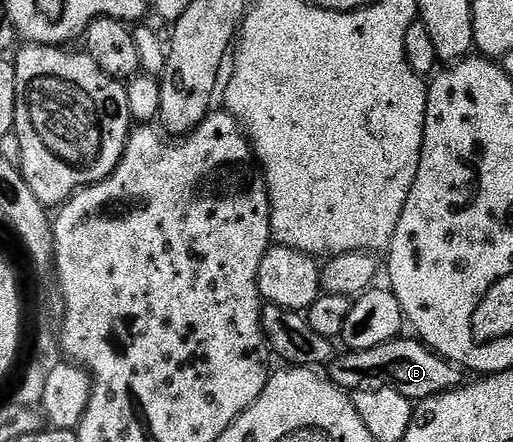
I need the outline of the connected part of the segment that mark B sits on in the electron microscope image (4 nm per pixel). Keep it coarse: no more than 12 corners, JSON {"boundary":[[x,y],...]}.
{"boundary":[[418,337],[343,352],[325,367],[343,392],[393,388],[413,404],[464,385]]}

